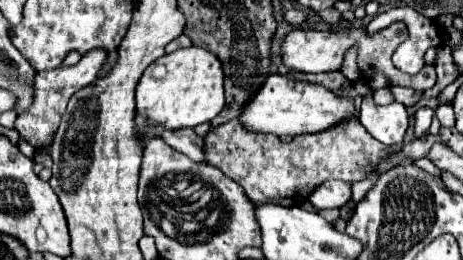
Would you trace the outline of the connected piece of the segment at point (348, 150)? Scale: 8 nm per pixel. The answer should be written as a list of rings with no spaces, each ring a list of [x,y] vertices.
[[[238,118],[212,128],[210,134],[204,138],[206,144],[206,162],[220,168],[228,178],[238,182],[248,198],[254,204],[280,204],[280,206],[298,206],[308,200],[310,192],[326,182],[326,180],[348,180],[348,182],[358,182],[368,176],[376,174],[376,168],[390,156],[388,148],[382,146],[378,140],[374,140],[366,128],[358,120],[350,120],[346,124],[340,124],[338,128],[318,132],[318,134],[300,134],[294,136],[292,142],[284,144],[278,136],[274,134],[262,134],[262,132],[250,132],[248,128],[242,128],[242,122]]]

